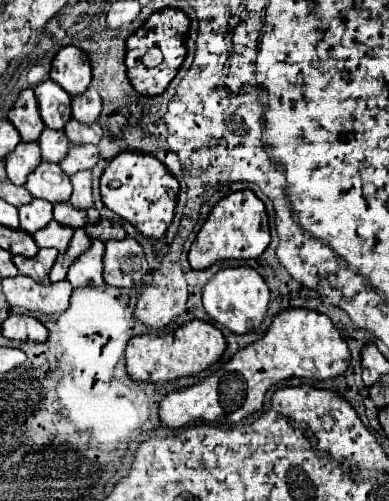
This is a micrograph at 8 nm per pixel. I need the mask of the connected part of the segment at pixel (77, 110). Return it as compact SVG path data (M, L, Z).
M92 87L80 95L72 97L72 117L80 123L96 123L102 111L102 99L98 95L98 91L94 91Z

